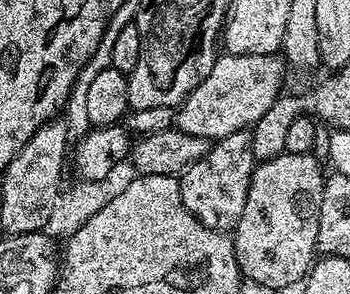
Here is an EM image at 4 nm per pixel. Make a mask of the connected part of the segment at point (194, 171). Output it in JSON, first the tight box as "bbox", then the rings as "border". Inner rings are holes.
{"bbox":[178,131,256,233],"border":[[[250,131],[234,132],[214,141],[206,154],[190,164],[187,171],[178,177],[181,202],[185,202],[185,210],[189,210],[189,214],[196,216],[213,231],[230,233],[245,211],[245,198],[249,194],[249,182],[256,163]]]}

